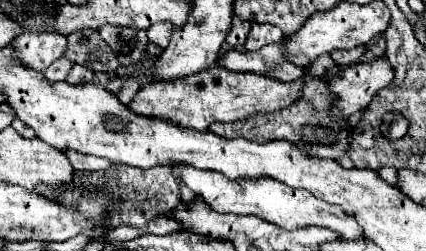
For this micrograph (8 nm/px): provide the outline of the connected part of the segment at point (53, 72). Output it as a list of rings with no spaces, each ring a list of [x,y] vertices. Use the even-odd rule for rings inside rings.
[[[60,57],[58,61],[54,61],[54,65],[50,65],[50,67],[44,71],[44,75],[46,75],[46,79],[50,79],[52,83],[54,83],[54,81],[64,81],[64,77],[68,75],[68,71],[70,71],[72,65],[74,65],[74,63],[70,63],[66,57]]]

